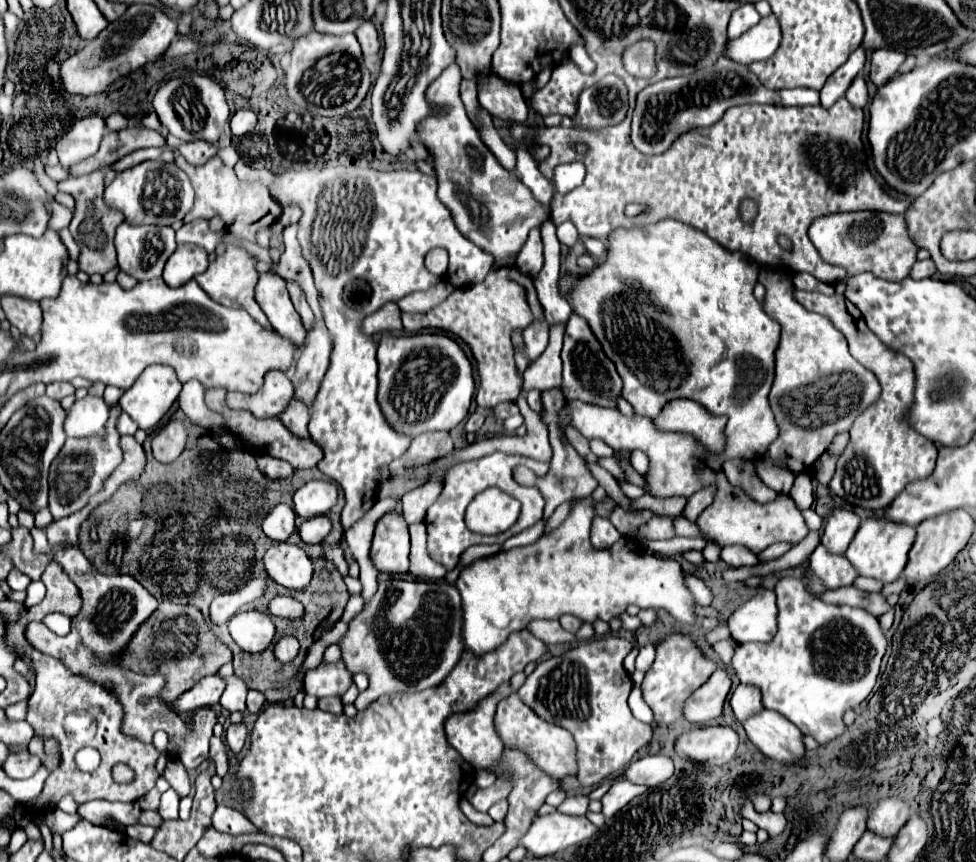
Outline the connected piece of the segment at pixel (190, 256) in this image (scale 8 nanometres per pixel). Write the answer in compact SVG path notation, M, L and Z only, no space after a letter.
M178 246L168 258L162 278L168 286L180 286L196 274L202 274L206 268L206 250L200 250L200 246Z

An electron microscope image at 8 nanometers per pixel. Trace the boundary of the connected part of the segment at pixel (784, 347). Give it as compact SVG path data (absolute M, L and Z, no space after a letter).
M764 268L760 284L766 288L764 310L782 326L776 350L776 376L770 390L770 406L776 416L780 434L770 444L768 454L786 458L794 474L810 466L828 450L834 436L846 432L858 414L862 414L880 396L876 376L864 368L850 352L846 338L822 314L806 310L794 298L792 274Z

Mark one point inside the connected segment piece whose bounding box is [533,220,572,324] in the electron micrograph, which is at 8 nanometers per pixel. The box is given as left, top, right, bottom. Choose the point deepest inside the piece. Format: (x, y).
(556, 307)

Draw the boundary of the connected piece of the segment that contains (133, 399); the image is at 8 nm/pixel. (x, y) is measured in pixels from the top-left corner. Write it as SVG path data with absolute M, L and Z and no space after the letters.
M148 366L120 398L120 408L142 430L152 430L178 398L182 384L170 366Z

